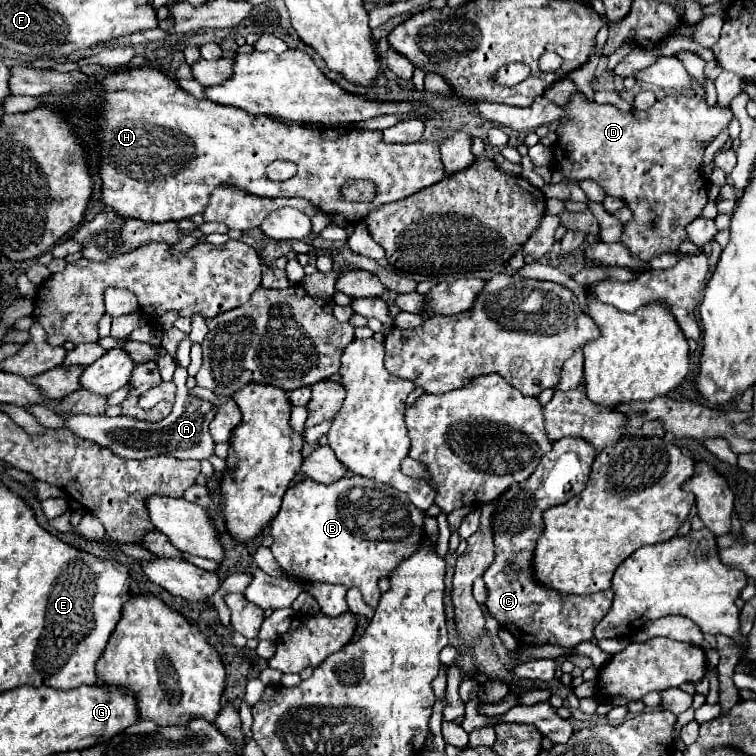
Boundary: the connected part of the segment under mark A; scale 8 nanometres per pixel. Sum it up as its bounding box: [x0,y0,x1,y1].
[64,367,220,459]

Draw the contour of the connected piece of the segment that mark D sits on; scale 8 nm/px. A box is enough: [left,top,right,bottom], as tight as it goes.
[470,93,732,261]

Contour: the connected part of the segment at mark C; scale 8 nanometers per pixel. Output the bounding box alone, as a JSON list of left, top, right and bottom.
[484,439,614,647]

